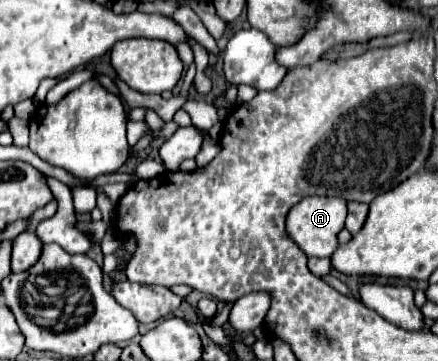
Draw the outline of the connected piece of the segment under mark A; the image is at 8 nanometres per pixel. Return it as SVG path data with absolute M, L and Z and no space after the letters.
M319 195L305 197L287 215L289 237L293 237L293 241L297 241L301 249L305 249L307 257L331 257L339 247L337 235L345 227L345 217L347 217L347 201L343 197L319 197Z

